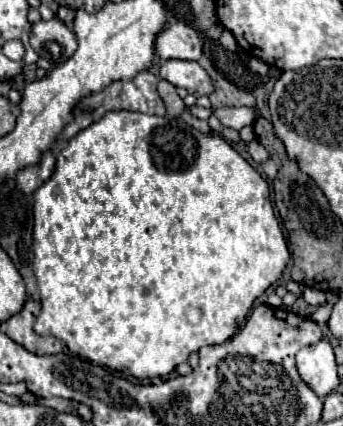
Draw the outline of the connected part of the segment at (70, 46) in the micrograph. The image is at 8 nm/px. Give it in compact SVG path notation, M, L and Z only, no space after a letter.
M57 17L33 23L29 43L39 53L39 57L47 59L51 65L65 63L77 49L77 39L73 31Z

